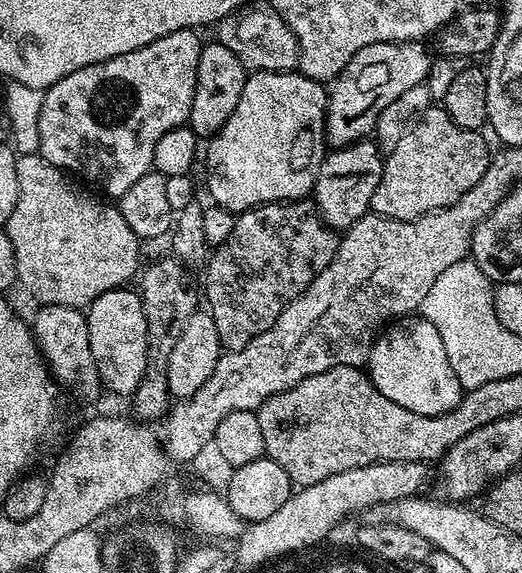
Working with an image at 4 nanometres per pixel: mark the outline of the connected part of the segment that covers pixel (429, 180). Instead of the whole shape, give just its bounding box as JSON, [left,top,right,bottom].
[371,106,490,219]

